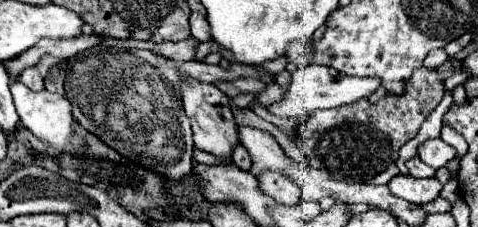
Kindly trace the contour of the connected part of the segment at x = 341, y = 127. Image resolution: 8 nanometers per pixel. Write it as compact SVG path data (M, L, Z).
M416 68L412 80L406 84L404 96L384 96L378 106L370 106L368 100L358 100L350 106L314 112L300 132L302 154L312 168L326 168L330 176L350 180L372 180L398 160L398 150L412 140L426 116L442 100L442 78L438 70Z

